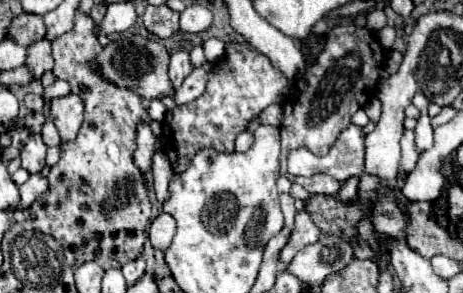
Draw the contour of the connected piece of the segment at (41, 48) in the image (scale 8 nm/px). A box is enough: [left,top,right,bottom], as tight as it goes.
[25,39,53,79]

